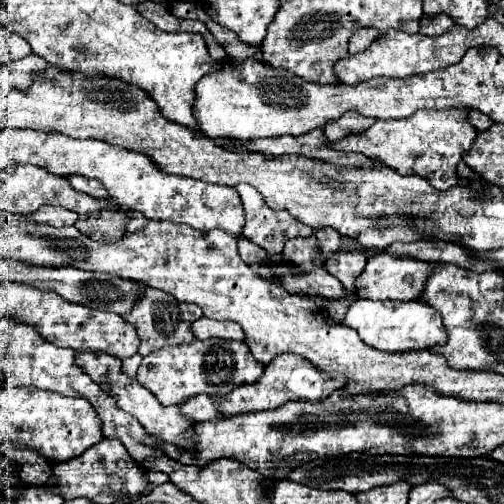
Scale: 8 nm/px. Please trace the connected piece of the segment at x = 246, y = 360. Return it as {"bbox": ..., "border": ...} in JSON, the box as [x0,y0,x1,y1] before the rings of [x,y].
{"bbox":[137,339,265,405],"border":[[[195,339],[193,343],[163,347],[143,357],[143,363],[137,371],[137,381],[145,389],[149,389],[159,399],[159,403],[179,405],[185,399],[199,393],[207,393],[211,397],[227,395],[235,387],[247,385],[259,379],[263,369],[265,367],[253,359],[253,355],[249,353],[249,347],[243,341],[227,341],[227,339],[197,341]]]}

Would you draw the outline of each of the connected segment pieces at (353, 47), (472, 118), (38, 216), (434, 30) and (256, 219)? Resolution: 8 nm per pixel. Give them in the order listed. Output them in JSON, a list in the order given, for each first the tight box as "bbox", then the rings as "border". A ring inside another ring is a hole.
[{"bbox":[349,29,379,55],"border":[[[359,29],[353,33],[351,41],[349,41],[349,53],[355,55],[355,53],[361,53],[363,49],[367,49],[375,39],[379,37],[379,31],[377,29]]]},{"bbox":[469,109,493,131],"border":[[[471,109],[471,111],[469,111],[469,123],[471,123],[477,131],[487,131],[493,121],[491,121],[487,115],[483,115],[481,111]]]},{"bbox":[29,205,79,227],"border":[[[45,205],[45,207],[41,207],[39,211],[31,213],[29,219],[35,221],[35,223],[47,223],[47,225],[51,225],[51,227],[65,227],[65,225],[73,225],[73,223],[79,219],[79,215],[77,215],[75,211],[65,209],[65,207]]]},{"bbox":[419,15,453,35],"border":[[[437,15],[433,19],[423,16],[419,33],[423,33],[423,35],[443,35],[452,26],[453,21],[447,15]]]},{"bbox":[235,183,315,257],"border":[[[239,183],[235,189],[241,195],[247,221],[241,235],[251,243],[263,247],[269,257],[281,255],[287,239],[313,235],[315,229],[299,223],[299,219],[295,219],[291,213],[269,209],[263,195],[259,195],[259,191],[249,183]]]}]

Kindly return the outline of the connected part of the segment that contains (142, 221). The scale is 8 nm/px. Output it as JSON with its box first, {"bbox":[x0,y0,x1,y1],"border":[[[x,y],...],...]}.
{"bbox":[125,211,147,233],"border":[[[129,211],[129,221],[125,225],[125,233],[143,231],[143,227],[147,227],[147,219],[143,215],[139,215],[137,211]]]}

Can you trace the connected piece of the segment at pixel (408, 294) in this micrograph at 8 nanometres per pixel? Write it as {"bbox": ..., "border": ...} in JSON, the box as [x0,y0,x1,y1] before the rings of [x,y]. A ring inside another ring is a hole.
{"bbox":[357,255,435,301],"border":[[[375,255],[367,261],[367,267],[363,275],[357,279],[357,297],[363,299],[389,299],[389,301],[415,301],[421,297],[421,291],[425,291],[425,281],[435,271],[435,263],[401,257],[401,255]]]}

